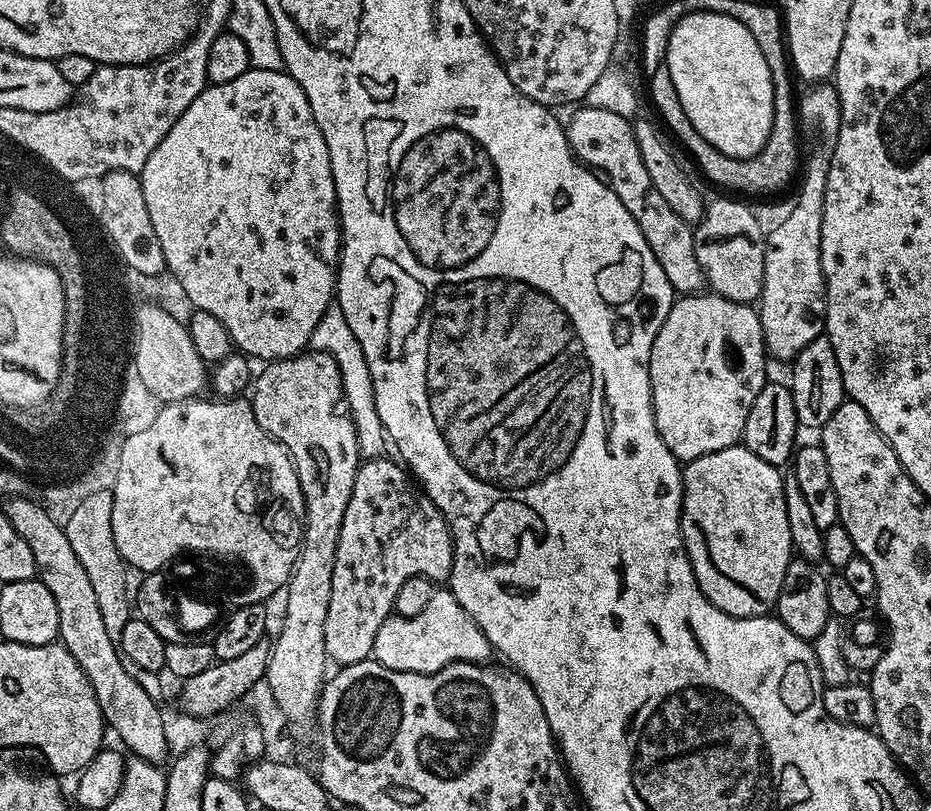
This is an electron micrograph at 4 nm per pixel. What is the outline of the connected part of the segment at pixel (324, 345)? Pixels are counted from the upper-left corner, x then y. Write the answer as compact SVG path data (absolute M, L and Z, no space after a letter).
M332 303L327 308L326 314L319 319L311 335L309 349L329 353L338 362L342 374L345 404L355 423L360 455L365 459L379 459L385 453L383 452L385 448L386 450L388 448L388 439L384 431L384 423L381 422L374 403L374 386L373 379L370 378L369 363L366 362L366 356L362 354L362 346L359 345L358 338L354 337L354 332L350 329L350 324L346 322L339 304Z

